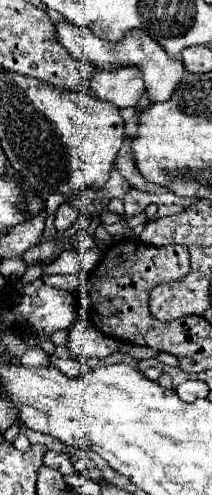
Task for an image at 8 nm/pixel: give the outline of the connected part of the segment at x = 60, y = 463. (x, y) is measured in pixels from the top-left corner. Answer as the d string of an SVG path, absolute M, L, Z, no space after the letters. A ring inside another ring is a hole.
M49 450L49 452L45 454L43 462L45 462L45 466L59 470L61 474L71 474L71 472L73 472L73 464L69 462L69 458L67 458L65 454L59 454L59 452Z

